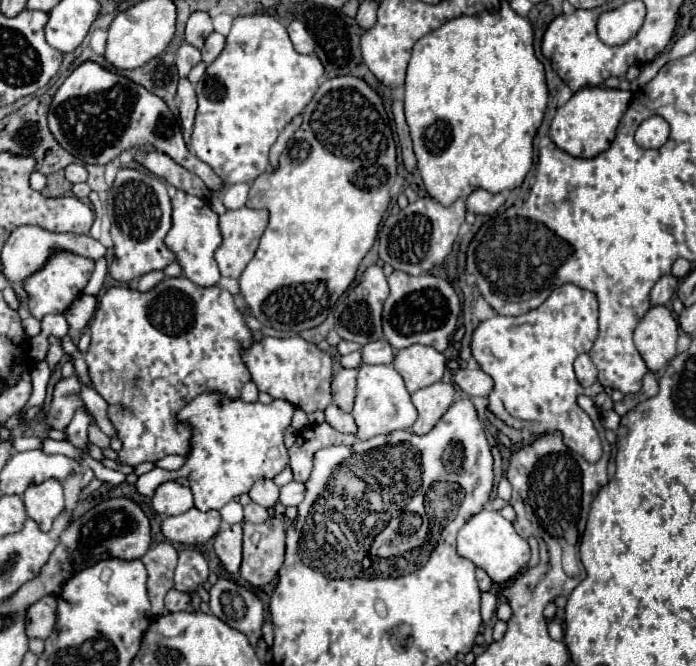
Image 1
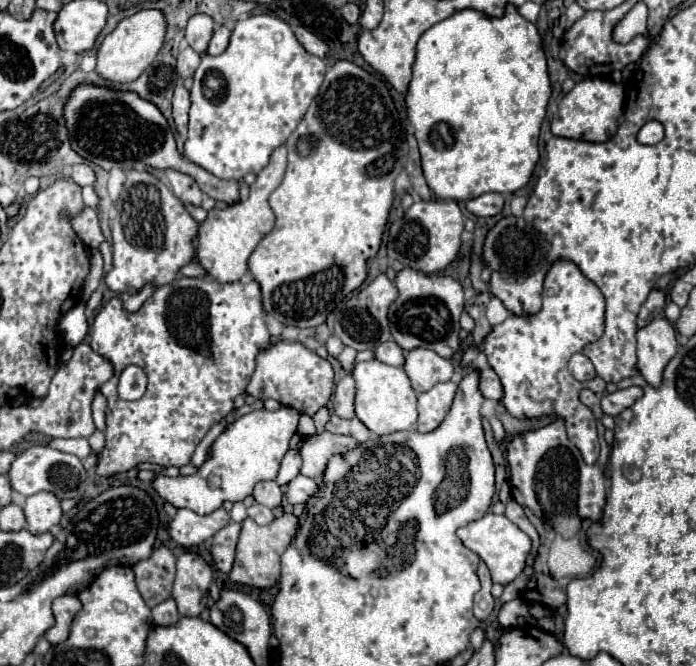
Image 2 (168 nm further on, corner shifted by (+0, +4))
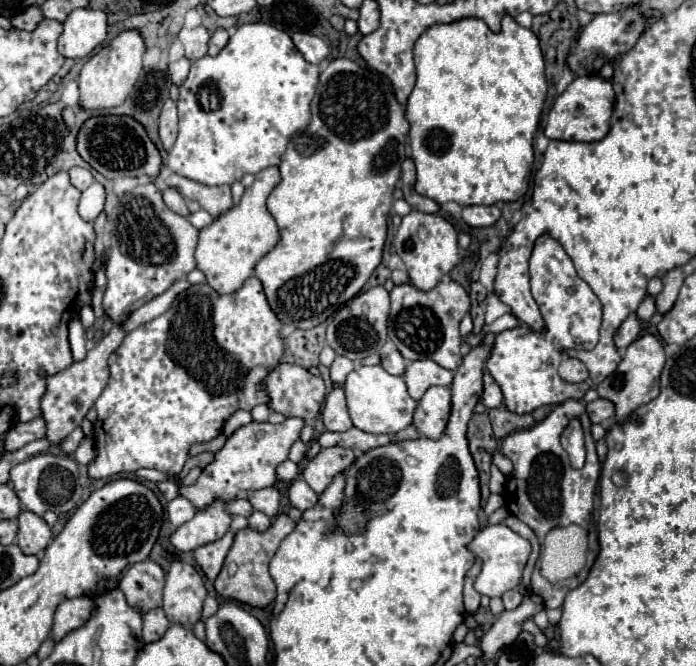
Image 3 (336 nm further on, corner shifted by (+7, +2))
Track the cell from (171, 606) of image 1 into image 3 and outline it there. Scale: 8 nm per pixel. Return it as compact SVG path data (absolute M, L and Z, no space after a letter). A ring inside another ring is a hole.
M152 609L144 615L144 631L142 631L142 639L144 643L152 643L152 641L158 641L166 629L170 627L166 615L162 609Z

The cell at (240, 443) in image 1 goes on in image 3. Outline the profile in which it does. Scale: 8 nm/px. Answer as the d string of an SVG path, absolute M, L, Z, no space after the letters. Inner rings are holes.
M290 417L284 423L250 423L240 427L232 437L228 437L226 445L216 453L216 461L210 463L198 477L198 481L190 487L180 487L180 495L184 495L196 509L204 509L216 497L222 501L230 501L238 491L264 489L276 483L276 467L288 459L288 451L294 441L298 441L304 421Z

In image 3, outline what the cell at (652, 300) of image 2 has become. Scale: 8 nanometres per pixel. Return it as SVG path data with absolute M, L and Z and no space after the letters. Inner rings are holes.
M632 313L616 331L616 337L614 337L614 345L618 349L626 349L632 341L636 341L640 335L640 319L636 317L636 313Z

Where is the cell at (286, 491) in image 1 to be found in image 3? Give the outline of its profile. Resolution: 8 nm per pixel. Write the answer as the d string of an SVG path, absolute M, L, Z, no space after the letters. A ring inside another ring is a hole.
M296 479L292 483L292 487L290 487L288 499L290 499L290 503L294 507L298 507L300 511L306 511L306 509L310 509L318 501L318 495L310 489L310 485L304 479Z

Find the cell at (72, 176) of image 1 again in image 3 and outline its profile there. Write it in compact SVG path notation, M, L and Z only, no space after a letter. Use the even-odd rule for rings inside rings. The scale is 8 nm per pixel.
M72 167L72 169L70 169L70 181L72 181L72 185L74 185L76 189L84 191L86 187L90 187L90 185L94 183L94 177L92 177L92 173L90 173L88 169Z

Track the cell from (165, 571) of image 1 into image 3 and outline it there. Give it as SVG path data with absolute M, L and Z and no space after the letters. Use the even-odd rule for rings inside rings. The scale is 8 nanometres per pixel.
M146 559L142 563L132 565L124 573L118 589L124 593L126 603L138 613L162 607L164 571L158 563Z

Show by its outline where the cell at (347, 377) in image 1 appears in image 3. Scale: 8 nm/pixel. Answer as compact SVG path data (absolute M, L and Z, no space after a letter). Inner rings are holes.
M334 387L332 393L326 397L326 403L322 409L322 421L324 421L324 427L334 433L342 433L352 427L342 387Z

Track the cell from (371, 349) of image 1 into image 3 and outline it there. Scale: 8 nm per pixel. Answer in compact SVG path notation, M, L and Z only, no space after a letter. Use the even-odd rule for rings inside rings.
M392 351L390 355L382 357L382 367L390 373L390 375L404 375L404 369L406 369L406 359L398 353L398 351Z

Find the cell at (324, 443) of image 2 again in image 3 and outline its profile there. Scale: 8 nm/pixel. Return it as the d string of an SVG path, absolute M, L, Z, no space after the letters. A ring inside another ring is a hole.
M344 447L322 449L314 457L314 461L308 461L304 465L302 477L320 495L338 473L344 473L354 463L354 459L356 455L352 449L344 449Z

